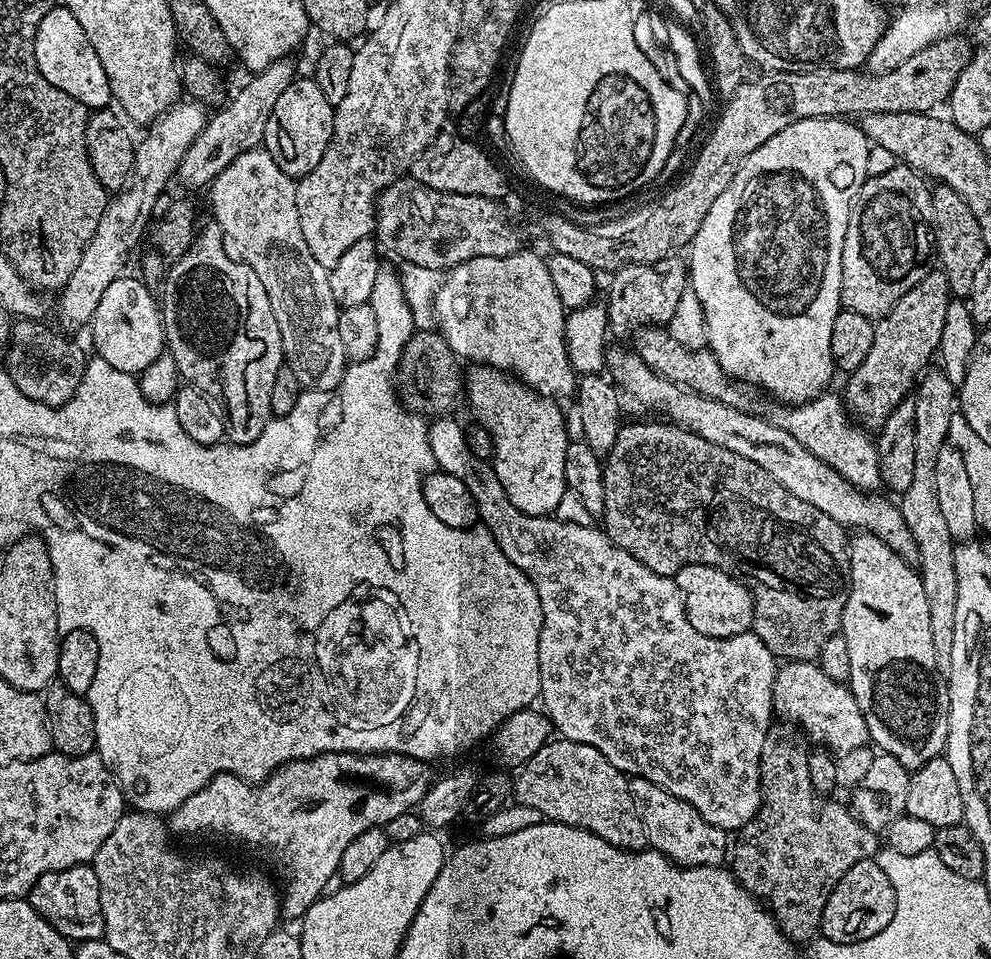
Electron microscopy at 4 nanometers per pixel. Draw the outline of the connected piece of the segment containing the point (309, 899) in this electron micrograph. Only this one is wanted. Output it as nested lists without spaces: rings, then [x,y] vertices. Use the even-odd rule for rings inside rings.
[[[323,752],[321,756],[311,756],[308,760],[289,760],[287,764],[283,764],[281,768],[276,769],[275,772],[270,773],[270,775],[265,778],[264,780],[261,780],[259,782],[249,782],[244,780],[241,776],[235,776],[234,774],[230,774],[229,772],[220,772],[215,776],[213,780],[206,786],[202,786],[202,790],[198,790],[194,794],[190,794],[190,798],[186,798],[186,802],[182,802],[182,806],[178,806],[177,808],[173,809],[173,811],[170,813],[170,824],[175,829],[212,829],[212,831],[219,831],[221,834],[226,833],[227,831],[231,836],[234,838],[243,838],[248,843],[249,849],[257,850],[261,852],[262,855],[265,856],[266,859],[269,860],[270,863],[272,863],[272,868],[274,871],[276,871],[275,879],[279,881],[281,880],[282,883],[284,883],[284,892],[282,888],[282,895],[279,897],[280,899],[280,907],[282,909],[283,915],[285,917],[287,916],[296,916],[295,918],[303,918],[303,916],[306,914],[306,910],[310,907],[311,904],[314,903],[314,901],[319,900],[321,896],[323,896],[323,886],[326,884],[327,881],[331,878],[332,875],[339,873],[340,871],[340,859],[342,858],[342,850],[346,850],[346,846],[350,846],[350,842],[354,842],[354,838],[358,838],[358,834],[362,834],[366,830],[370,830],[371,828],[379,828],[381,826],[388,826],[388,823],[391,822],[391,820],[396,820],[399,818],[400,815],[403,814],[404,811],[407,810],[407,808],[410,808],[410,810],[415,809],[417,807],[417,804],[420,803],[420,800],[423,798],[424,795],[426,795],[428,788],[432,787],[432,783],[434,781],[434,775],[432,775],[432,772],[427,763],[423,760],[416,760],[413,758],[413,756],[399,756],[396,752],[385,752],[383,754],[361,754],[358,752]]]

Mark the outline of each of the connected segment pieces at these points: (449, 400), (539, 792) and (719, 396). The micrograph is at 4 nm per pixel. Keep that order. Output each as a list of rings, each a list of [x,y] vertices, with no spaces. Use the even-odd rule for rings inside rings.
[[[438,330],[413,331],[406,342],[396,367],[396,395],[409,412],[417,414],[447,415],[455,413],[456,403],[461,403],[465,377],[461,361],[450,350],[446,338]]]
[[[552,738],[525,764],[515,769],[514,800],[517,804],[525,804],[540,811],[545,821],[585,828],[587,832],[592,832],[615,848],[640,850],[646,844],[644,823],[630,794],[628,781],[629,777],[619,772],[602,753],[594,750],[594,746],[586,746],[582,742],[570,742],[563,738]]]
[[[641,326],[635,329],[635,336],[634,351],[646,362],[646,366],[650,366],[650,370],[654,370],[672,384],[680,388],[689,388],[706,398],[714,398],[734,410],[756,414],[765,411],[764,404],[760,401],[761,393],[756,385],[748,384],[744,380],[735,380],[730,374],[726,374],[726,370],[718,366],[718,358],[714,358],[714,354],[707,347],[688,349],[686,345],[672,338],[664,326]]]

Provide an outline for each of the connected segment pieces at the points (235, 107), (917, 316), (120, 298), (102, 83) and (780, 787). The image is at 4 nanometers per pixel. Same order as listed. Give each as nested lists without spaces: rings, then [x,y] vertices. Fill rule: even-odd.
[[[288,58],[277,60],[266,70],[255,73],[248,78],[252,80],[246,81],[237,90],[236,97],[233,95],[224,107],[213,111],[213,116],[211,113],[207,117],[203,130],[198,133],[190,150],[186,150],[182,158],[178,180],[188,188],[207,189],[212,180],[218,178],[218,174],[222,174],[222,170],[226,170],[226,166],[230,166],[243,152],[263,145],[266,122],[270,122],[270,114],[274,114],[278,97],[286,91],[286,86],[290,86],[297,79],[298,72],[292,62]]]
[[[930,270],[918,286],[910,286],[906,294],[887,314],[875,321],[874,346],[866,354],[862,366],[847,377],[848,385],[842,391],[842,399],[851,415],[865,429],[879,430],[886,418],[904,400],[909,399],[910,393],[918,383],[918,377],[929,367],[928,359],[937,355],[942,338],[942,325],[946,323],[946,306],[954,299],[954,293],[943,270]]]
[[[121,274],[102,290],[102,302],[94,310],[90,331],[95,355],[100,356],[114,370],[141,374],[159,356],[165,355],[164,321],[162,310],[148,293],[149,285],[143,279]]]
[[[63,6],[52,8],[38,22],[38,34],[34,42],[34,58],[36,69],[58,90],[66,90],[70,98],[79,104],[85,104],[90,110],[104,110],[113,103],[110,82],[106,78],[106,70],[102,70],[102,62],[98,62],[98,54],[94,54],[94,46],[86,38],[86,30],[78,23],[78,18],[70,14]]]
[[[776,722],[769,728],[760,759],[760,808],[750,822],[738,829],[730,848],[730,868],[736,879],[750,895],[766,905],[784,935],[793,942],[811,941],[819,933],[826,898],[838,886],[838,878],[850,866],[873,859],[878,851],[877,833],[857,820],[845,805],[844,808],[840,804],[824,804],[821,808],[816,805],[818,794],[812,788],[808,769],[810,748],[805,737],[797,732],[796,725],[787,722]]]

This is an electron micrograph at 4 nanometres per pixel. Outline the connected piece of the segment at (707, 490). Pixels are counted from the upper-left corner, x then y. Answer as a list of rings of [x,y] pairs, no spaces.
[[[625,423],[616,433],[614,446],[606,453],[606,459],[603,461],[606,506],[602,517],[602,531],[619,548],[632,552],[634,558],[638,558],[638,562],[642,562],[642,566],[646,566],[663,576],[669,575],[670,572],[668,560],[709,564],[730,573],[735,580],[739,580],[750,590],[754,602],[751,631],[770,649],[773,656],[784,662],[815,661],[822,650],[822,642],[826,642],[826,638],[835,636],[840,632],[842,614],[848,601],[850,581],[847,574],[850,540],[846,535],[844,525],[834,522],[834,518],[830,518],[830,514],[822,514],[822,510],[818,510],[818,506],[810,506],[810,502],[802,502],[802,498],[790,494],[790,490],[786,490],[786,486],[782,486],[782,482],[778,482],[770,474],[766,474],[766,470],[762,470],[762,466],[758,466],[758,462],[750,462],[750,458],[742,458],[742,454],[734,454],[734,450],[726,450],[726,446],[714,446],[714,442],[706,442],[706,438],[702,438],[696,432],[689,432],[687,428],[681,428],[679,424],[663,423]]]

